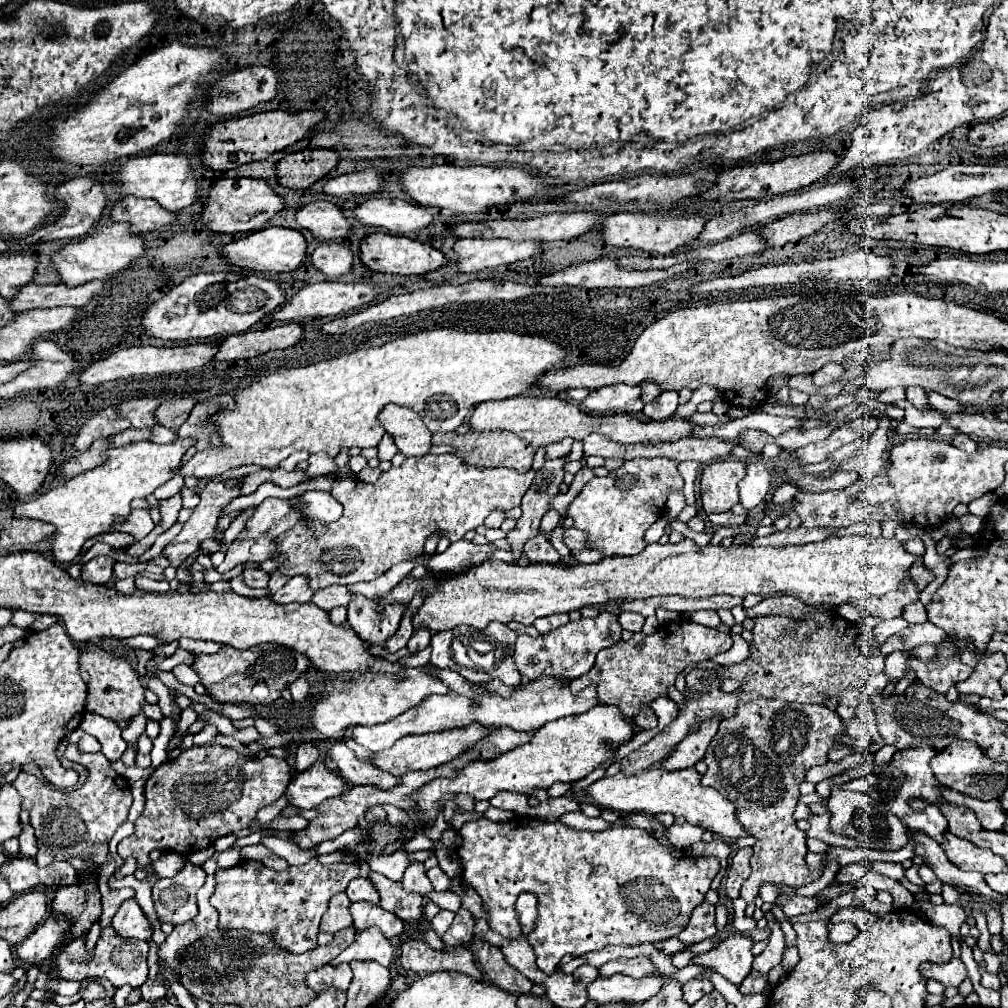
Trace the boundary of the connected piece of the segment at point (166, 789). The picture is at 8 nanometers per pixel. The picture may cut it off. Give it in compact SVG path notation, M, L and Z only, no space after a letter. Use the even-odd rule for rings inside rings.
M205 744L205 746L193 746L185 750L179 758L167 760L161 764L145 782L145 810L135 820L135 834L121 840L117 846L117 854L127 860L135 858L137 866L151 872L151 850L163 850L163 852L179 852L189 854L191 850L203 850L209 848L219 836L235 834L239 830L249 828L255 814L277 802L277 798L287 790L287 784L291 782L291 770L287 760L279 760L275 756L265 756L259 760L249 760L243 754L235 752L233 748L225 748L219 744ZM197 796L197 804L193 804L193 798Z

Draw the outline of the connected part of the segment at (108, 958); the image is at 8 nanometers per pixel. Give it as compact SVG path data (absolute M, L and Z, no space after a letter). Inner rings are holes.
M105 928L95 944L95 952L93 956L89 956L87 952L87 944L85 938L73 938L69 944L65 944L57 954L49 956L47 960L41 962L43 972L45 974L55 974L55 966L57 966L57 976L63 980L83 980L87 976L97 976L97 978L107 978L115 988L129 984L129 986L141 986L147 980L149 974L149 966L147 966L147 950L149 944L143 940L135 940L135 938L121 938L115 928Z

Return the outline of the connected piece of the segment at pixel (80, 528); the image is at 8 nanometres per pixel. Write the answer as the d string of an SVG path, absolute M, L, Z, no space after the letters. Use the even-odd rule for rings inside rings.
M177 440L175 444L155 444L155 442L139 442L129 444L123 448L111 448L105 462L93 470L85 470L79 476L67 480L65 484L47 490L43 494L37 494L29 500L15 500L11 504L11 510L19 518L31 518L41 520L55 526L55 532L49 536L51 540L51 554L57 562L73 562L83 544L99 534L107 532L113 524L113 516L119 514L123 520L127 520L127 514L131 510L133 498L147 498L155 492L161 484L173 478L173 468L181 462L181 456L187 452L187 448L193 444L193 440ZM163 450L167 450L167 466L163 464Z

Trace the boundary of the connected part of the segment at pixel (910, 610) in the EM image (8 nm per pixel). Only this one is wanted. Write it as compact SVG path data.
M915 602L915 604L909 604L905 606L903 610L903 618L911 624L921 624L927 620L927 612L925 612L925 606L921 602Z

